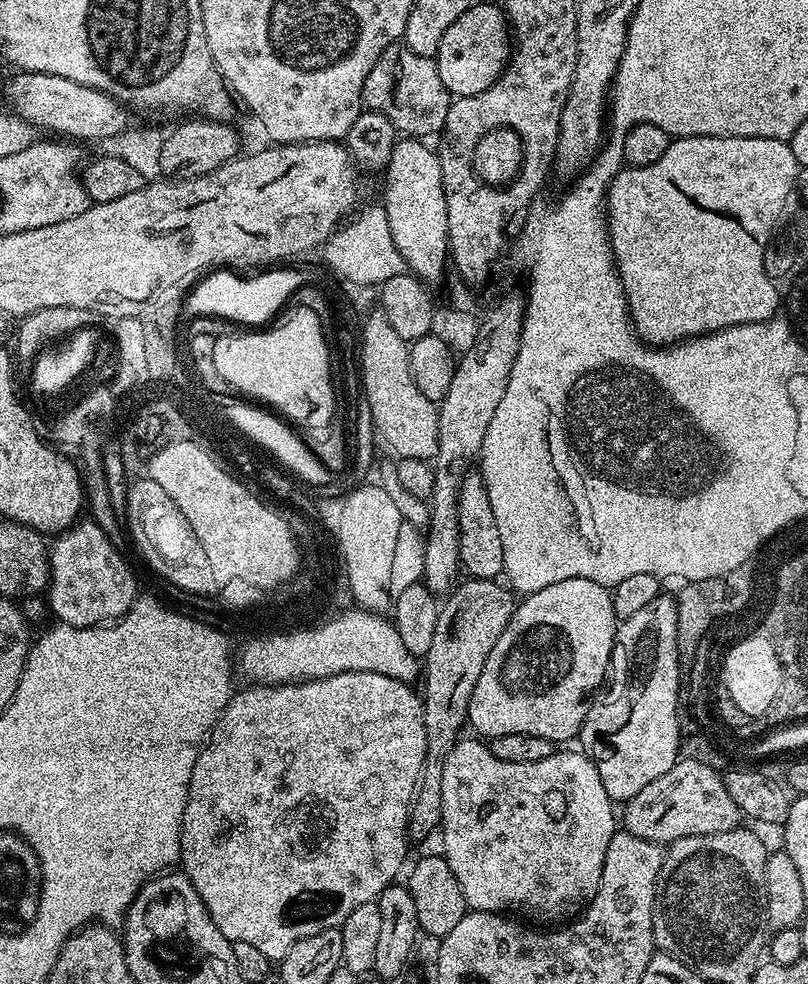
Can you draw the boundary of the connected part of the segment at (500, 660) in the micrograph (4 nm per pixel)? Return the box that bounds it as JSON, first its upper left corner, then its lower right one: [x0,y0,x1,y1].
[468,578,617,742]

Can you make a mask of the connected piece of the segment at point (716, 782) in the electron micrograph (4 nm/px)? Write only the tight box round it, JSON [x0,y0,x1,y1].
[622,759,742,846]

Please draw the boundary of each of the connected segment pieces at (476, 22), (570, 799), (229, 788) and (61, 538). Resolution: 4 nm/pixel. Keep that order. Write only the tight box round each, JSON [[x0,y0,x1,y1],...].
[[434,3,513,97],[438,738,618,922],[180,672,426,962],[46,518,138,628]]

